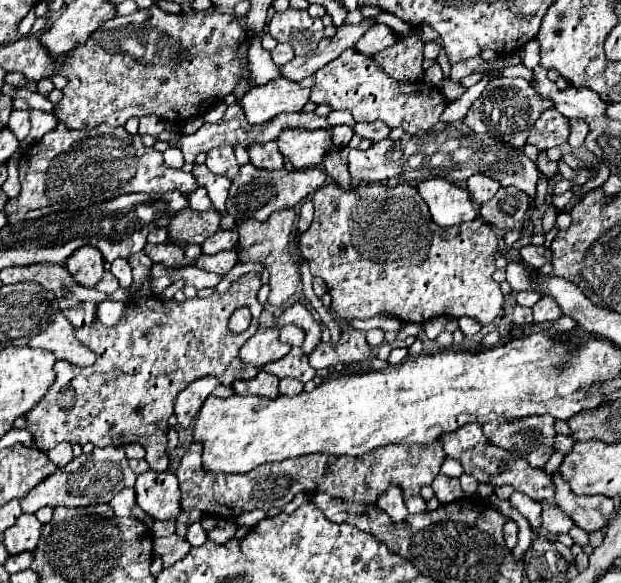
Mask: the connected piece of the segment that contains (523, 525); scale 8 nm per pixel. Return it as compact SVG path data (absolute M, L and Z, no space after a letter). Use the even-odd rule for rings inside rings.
M495 494L489 497L489 502L497 511L501 511L503 515L510 518L518 527L518 545L512 549L516 557L524 557L524 553L528 551L528 547L532 545L532 527L522 514L515 508L508 505L508 499L500 500Z

